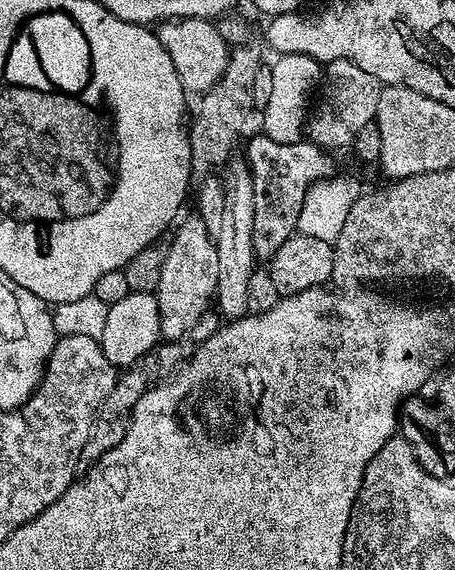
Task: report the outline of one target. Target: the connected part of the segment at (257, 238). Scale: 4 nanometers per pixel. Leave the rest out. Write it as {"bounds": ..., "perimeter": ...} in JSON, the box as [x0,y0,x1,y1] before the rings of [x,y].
{"bounds":[247,133,332,261],"perimeter":[[[256,133],[247,143],[247,168],[253,177],[253,249],[256,260],[269,261],[289,236],[296,234],[297,217],[313,184],[332,174],[324,148],[310,141],[282,143]]]}

